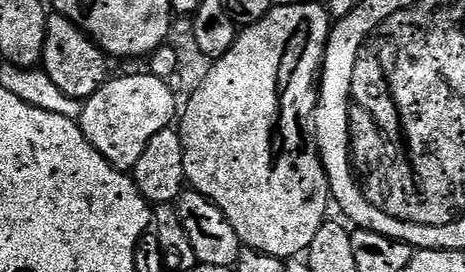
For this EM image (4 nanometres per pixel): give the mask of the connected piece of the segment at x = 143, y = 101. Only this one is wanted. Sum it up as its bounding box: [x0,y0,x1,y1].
[80,73,180,172]

